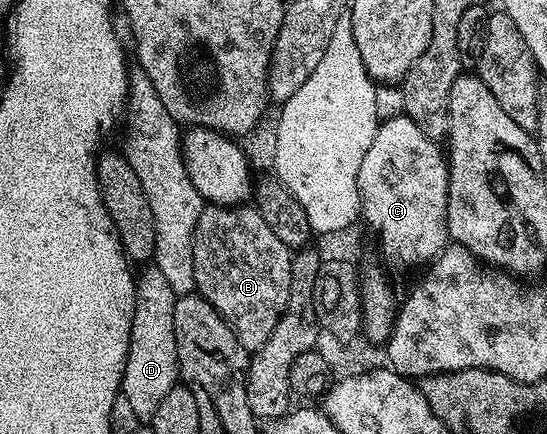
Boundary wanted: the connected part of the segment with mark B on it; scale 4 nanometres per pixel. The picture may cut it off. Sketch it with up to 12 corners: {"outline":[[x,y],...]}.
{"outline":[[253,205],[206,206],[196,290],[246,351],[271,337],[294,252]]}

